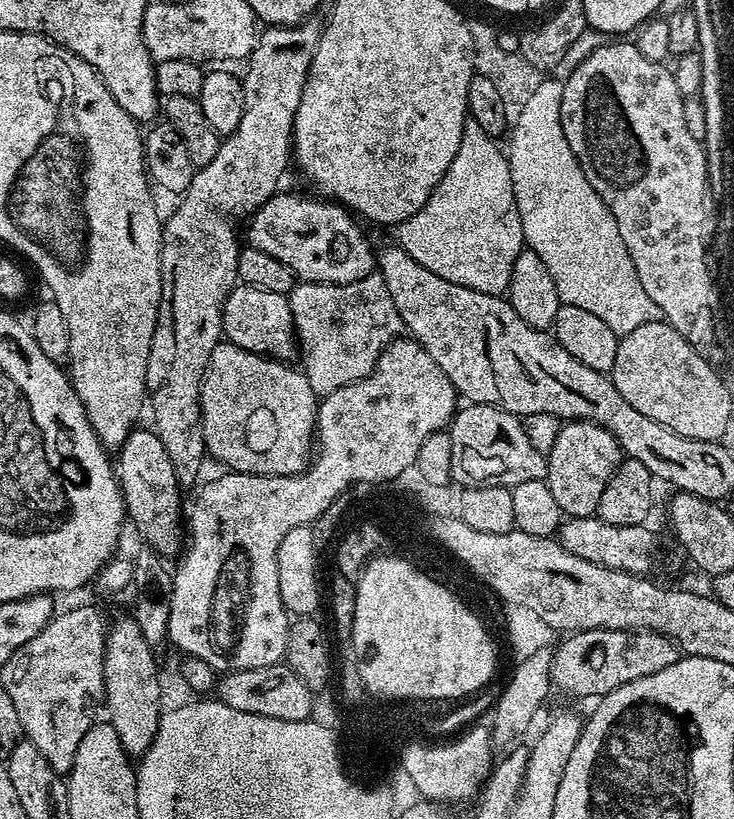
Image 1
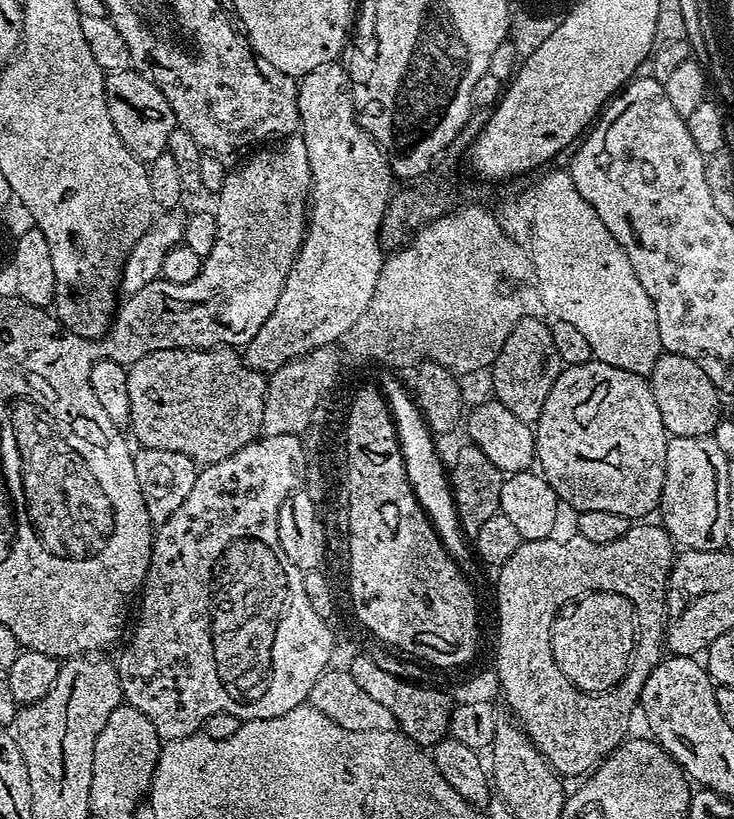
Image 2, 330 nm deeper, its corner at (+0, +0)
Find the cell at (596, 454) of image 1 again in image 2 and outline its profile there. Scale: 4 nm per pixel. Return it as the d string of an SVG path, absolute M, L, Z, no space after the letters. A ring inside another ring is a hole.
M593 358L588 364L573 364L561 371L554 382L542 414L534 425L536 459L547 480L563 503L578 513L586 510L614 510L629 518L644 518L647 512L657 511L669 435L664 431L658 402L654 402L651 383L643 375L627 372Z

